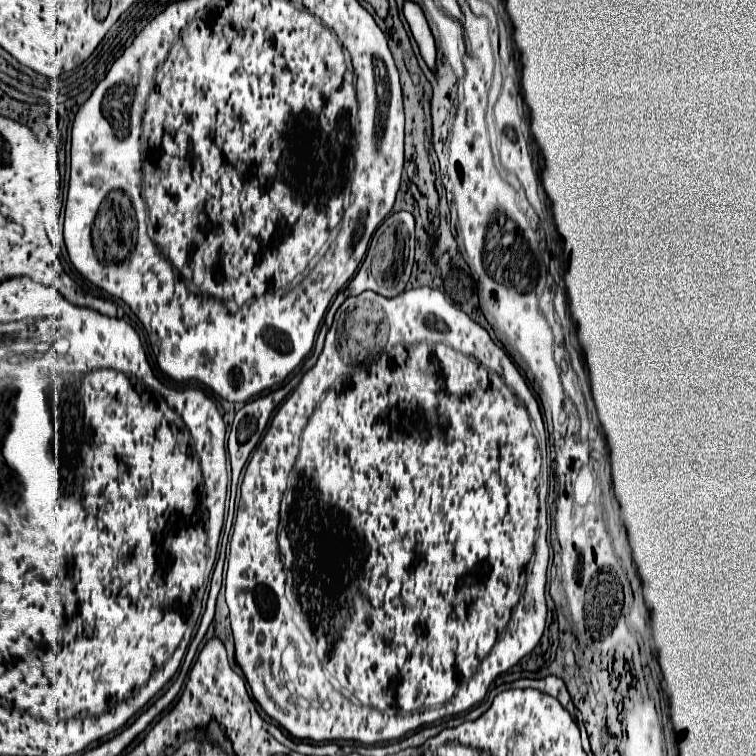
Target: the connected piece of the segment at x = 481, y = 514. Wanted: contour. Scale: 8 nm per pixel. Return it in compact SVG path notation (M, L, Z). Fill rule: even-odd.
M417 287L403 291L397 297L383 297L371 290L357 296L349 296L334 316L325 338L323 353L319 355L315 367L303 375L297 389L271 419L271 427L257 445L241 485L239 511L235 517L233 537L229 543L231 555L225 577L227 581L225 593L231 611L231 629L235 637L237 663L243 669L251 693L255 701L263 707L263 711L271 719L281 723L281 727L285 727L297 739L311 739L311 741L343 739L343 741L361 741L365 745L375 745L375 743L401 739L409 731L415 731L437 719L469 711L473 705L481 703L483 697L487 695L491 681L497 675L511 669L521 657L529 655L545 631L545 617L547 617L545 592L549 565L546 510L549 467L546 457L548 448L548 456L556 458L565 438L567 437L546 437L539 402L530 391L526 379L521 377L515 363L499 345L493 343L493 339L481 325L469 319L462 309L451 305L439 289ZM372 305L381 305L389 321L389 339L385 353L381 353L367 367L363 365L349 367L341 361L341 358L357 358L359 355L352 348L357 345L367 345L365 339L367 339L368 324L364 324L364 320L361 319L361 310L363 308L368 322Z

